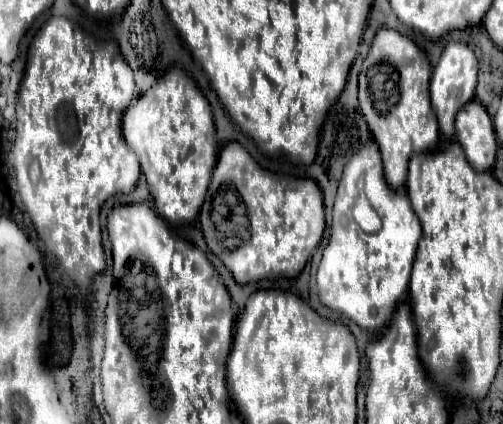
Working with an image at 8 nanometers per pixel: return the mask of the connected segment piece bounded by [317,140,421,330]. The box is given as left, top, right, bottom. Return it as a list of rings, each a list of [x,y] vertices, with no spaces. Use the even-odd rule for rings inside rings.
[[[369,140],[345,164],[343,178],[339,182],[329,244],[325,246],[321,264],[317,268],[321,302],[365,330],[383,330],[389,324],[395,306],[409,290],[409,270],[413,266],[413,254],[417,252],[419,240],[421,222],[415,210],[409,206],[409,198],[385,186],[381,150],[377,142]],[[359,184],[363,186],[369,204],[373,204],[383,220],[383,228],[375,236],[367,236],[351,214],[351,206],[359,196]]]

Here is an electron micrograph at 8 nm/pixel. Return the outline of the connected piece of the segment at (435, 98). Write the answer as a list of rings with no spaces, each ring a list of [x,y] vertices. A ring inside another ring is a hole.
[[[449,42],[439,58],[439,64],[433,70],[433,78],[431,78],[431,104],[433,110],[439,118],[439,126],[441,126],[441,134],[451,138],[455,134],[453,128],[453,120],[455,114],[461,106],[465,106],[469,100],[473,100],[475,96],[475,84],[477,84],[477,58],[473,54],[473,50],[465,44],[465,42]]]

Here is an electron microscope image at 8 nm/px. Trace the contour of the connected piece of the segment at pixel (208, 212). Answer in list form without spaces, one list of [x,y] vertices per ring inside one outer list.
[[[239,142],[223,146],[199,220],[209,250],[221,258],[239,284],[257,282],[269,274],[271,278],[299,276],[327,230],[323,192],[317,182],[272,175]]]

